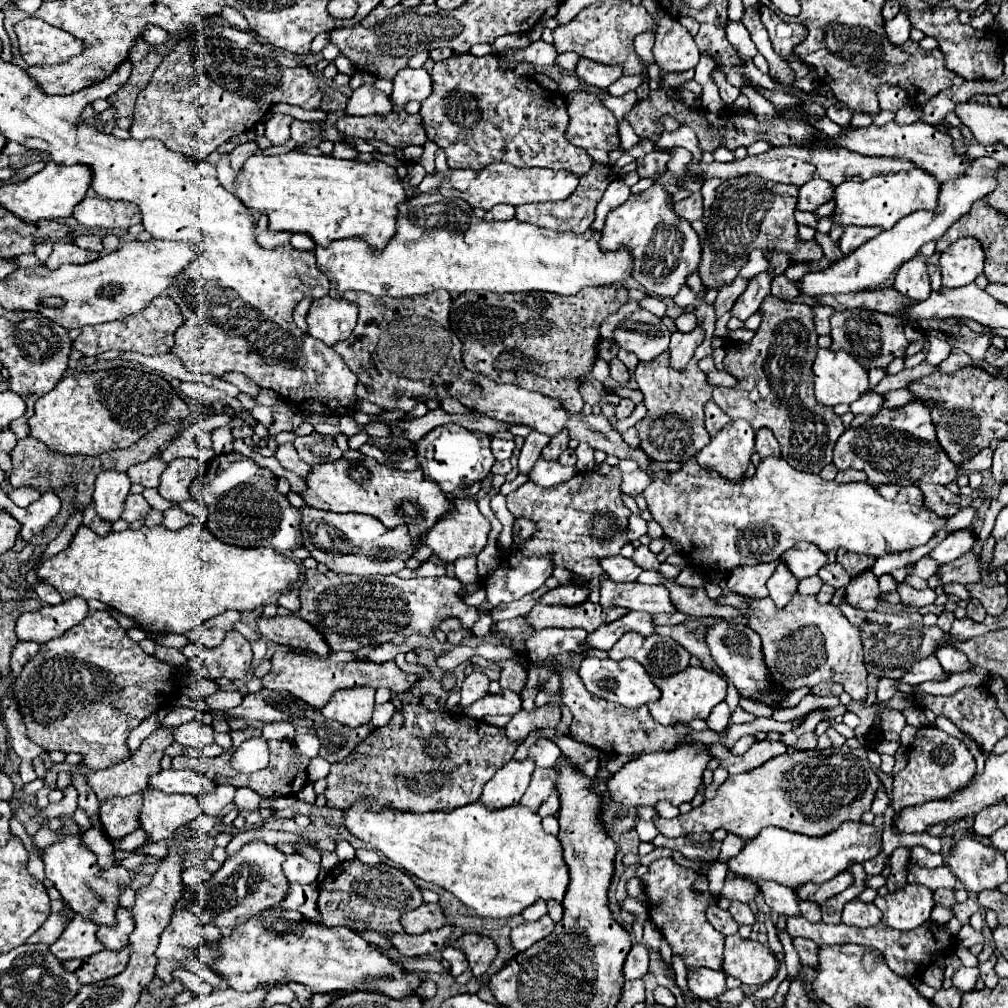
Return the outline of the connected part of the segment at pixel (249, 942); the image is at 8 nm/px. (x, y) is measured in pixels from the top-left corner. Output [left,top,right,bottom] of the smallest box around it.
[197,910,421,998]

